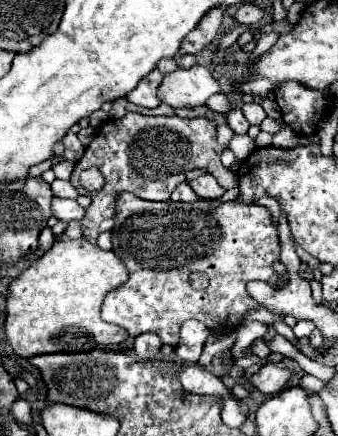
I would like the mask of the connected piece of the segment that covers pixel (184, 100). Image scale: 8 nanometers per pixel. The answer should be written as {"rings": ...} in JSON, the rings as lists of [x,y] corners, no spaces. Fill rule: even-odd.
{"rings":[[[202,65],[174,71],[166,75],[160,85],[162,101],[172,107],[192,109],[198,105],[206,105],[206,101],[216,93],[220,93],[220,85]]]}

